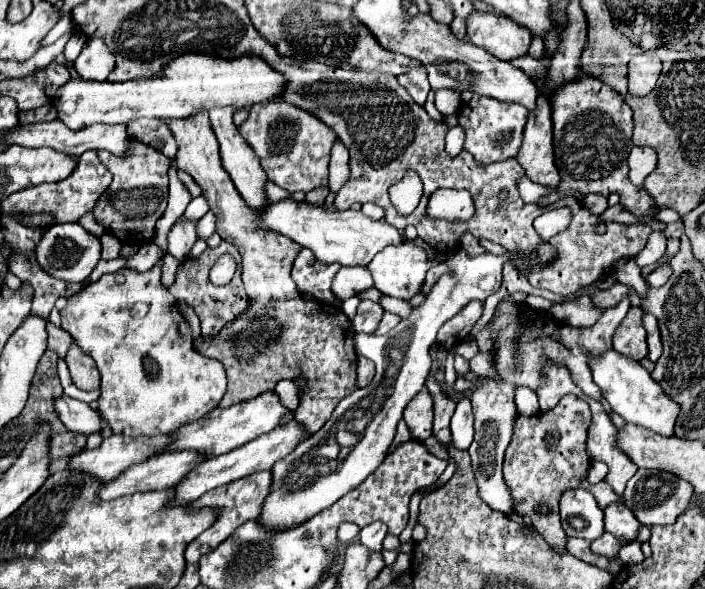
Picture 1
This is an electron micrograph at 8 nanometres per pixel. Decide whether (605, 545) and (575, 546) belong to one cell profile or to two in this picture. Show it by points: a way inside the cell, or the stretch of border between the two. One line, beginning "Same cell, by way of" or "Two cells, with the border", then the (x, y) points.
Two cells, with the border (591, 543), (590, 546), (592, 552), (595, 552), (598, 556), (611, 558), (612, 560)

